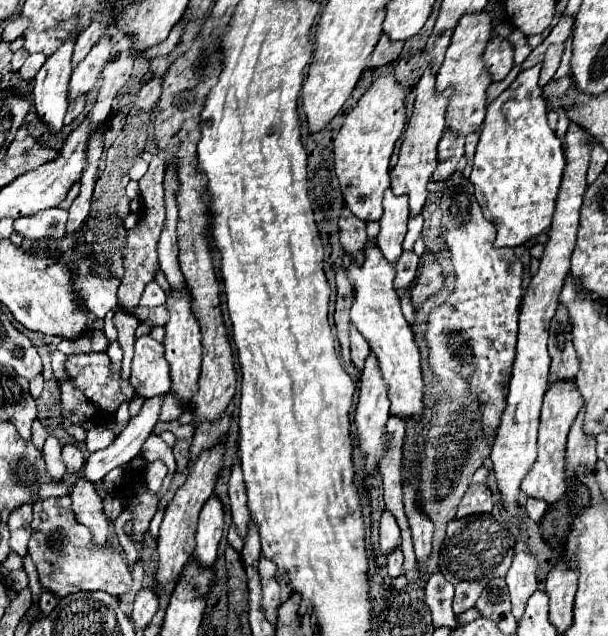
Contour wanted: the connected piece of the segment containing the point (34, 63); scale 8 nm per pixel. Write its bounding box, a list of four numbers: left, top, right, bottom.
[19,53,46,80]

